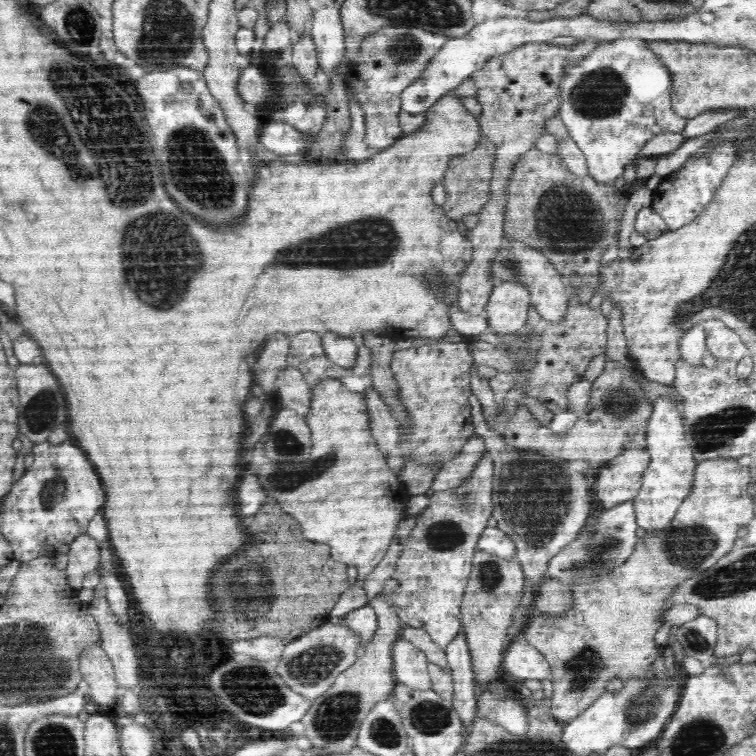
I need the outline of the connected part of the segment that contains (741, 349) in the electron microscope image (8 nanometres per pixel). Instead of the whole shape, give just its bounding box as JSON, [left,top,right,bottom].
[704,320,746,360]

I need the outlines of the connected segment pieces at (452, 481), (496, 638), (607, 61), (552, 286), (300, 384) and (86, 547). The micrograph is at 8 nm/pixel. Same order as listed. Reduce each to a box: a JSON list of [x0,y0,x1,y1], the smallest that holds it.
[[431,451,480,490],[459,548,526,688],[557,38,686,185],[491,239,570,323],[276,366,312,408],[66,534,100,588]]

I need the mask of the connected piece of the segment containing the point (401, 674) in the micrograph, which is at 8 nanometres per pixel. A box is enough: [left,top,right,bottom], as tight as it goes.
[392,632,432,690]

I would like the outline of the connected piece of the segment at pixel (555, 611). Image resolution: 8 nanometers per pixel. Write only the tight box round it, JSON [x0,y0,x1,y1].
[532,577,574,615]

